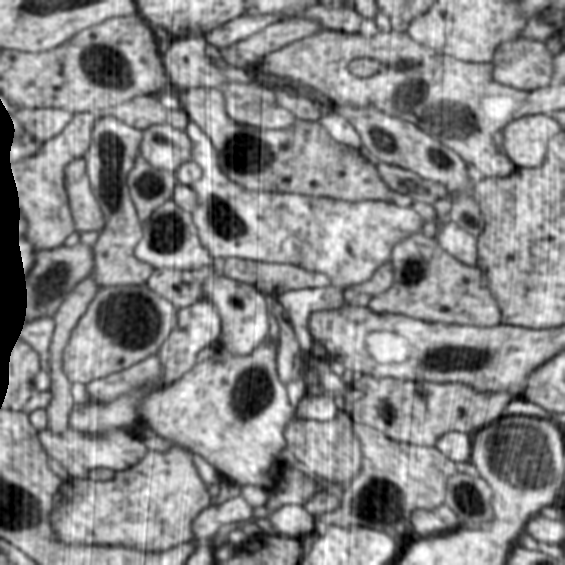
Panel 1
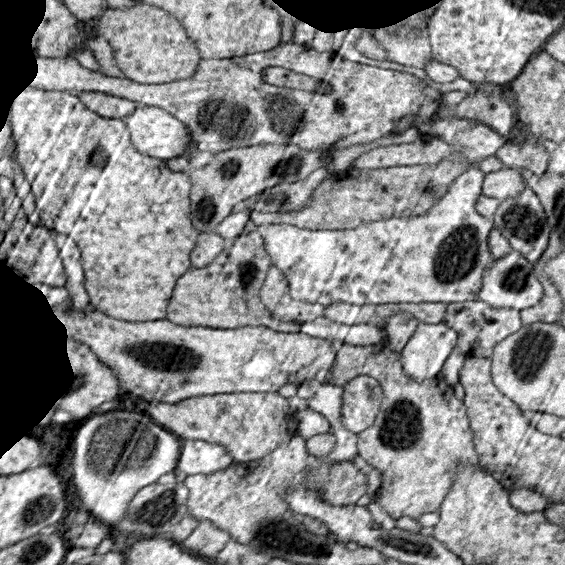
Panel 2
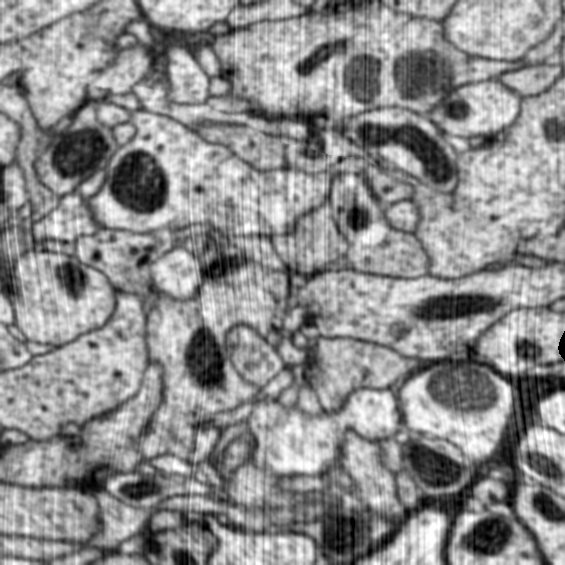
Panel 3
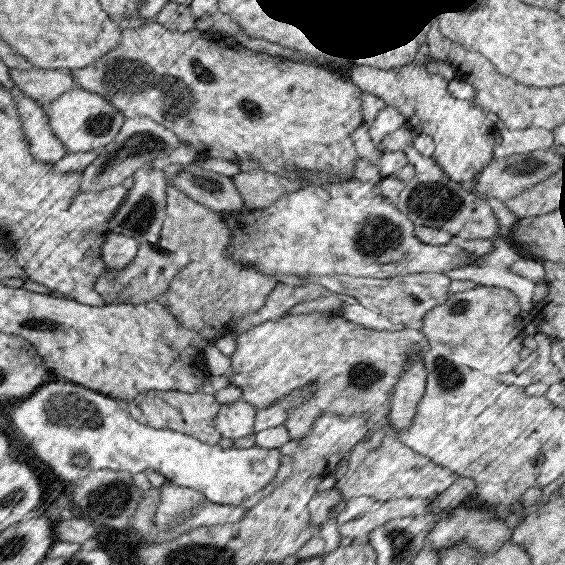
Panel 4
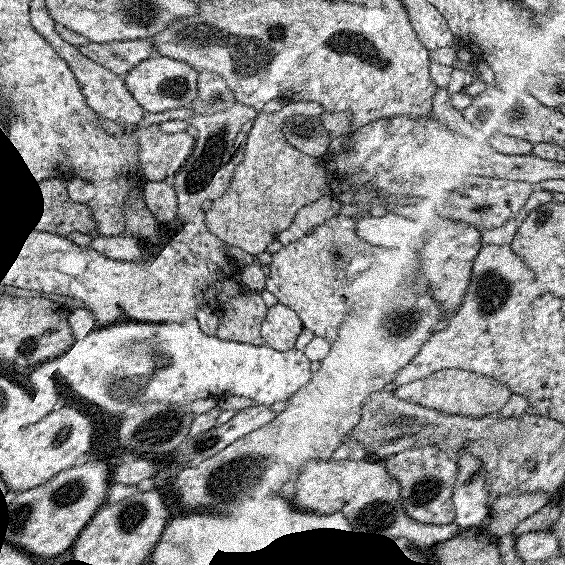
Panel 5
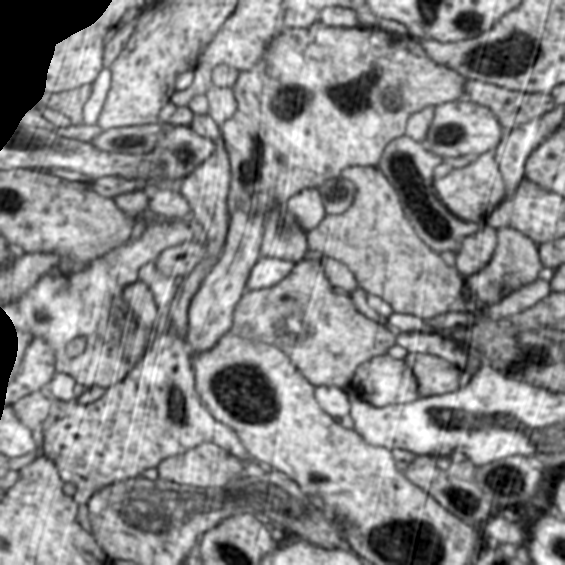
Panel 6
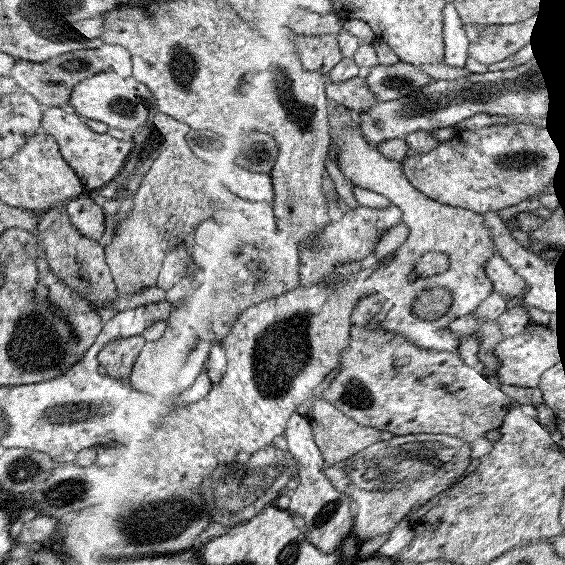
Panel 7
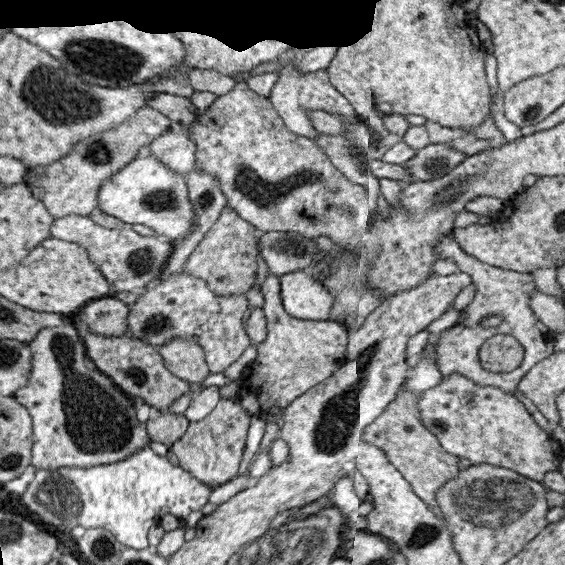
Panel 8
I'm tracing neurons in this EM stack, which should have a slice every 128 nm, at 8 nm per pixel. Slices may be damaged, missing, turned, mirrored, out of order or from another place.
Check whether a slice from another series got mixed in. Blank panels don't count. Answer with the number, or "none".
none

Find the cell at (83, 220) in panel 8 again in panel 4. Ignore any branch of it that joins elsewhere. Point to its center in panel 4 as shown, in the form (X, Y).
(93, 209)

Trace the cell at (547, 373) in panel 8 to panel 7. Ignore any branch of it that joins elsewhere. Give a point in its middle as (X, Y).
(465, 326)

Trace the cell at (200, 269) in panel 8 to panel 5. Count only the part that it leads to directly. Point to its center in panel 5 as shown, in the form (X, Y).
(272, 182)

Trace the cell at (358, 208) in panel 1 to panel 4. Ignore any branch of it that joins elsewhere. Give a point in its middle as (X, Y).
(338, 230)

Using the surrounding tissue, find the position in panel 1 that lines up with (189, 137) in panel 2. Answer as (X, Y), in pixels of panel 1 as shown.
(491, 141)

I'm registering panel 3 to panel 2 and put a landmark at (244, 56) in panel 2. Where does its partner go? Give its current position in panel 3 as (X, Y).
(407, 17)

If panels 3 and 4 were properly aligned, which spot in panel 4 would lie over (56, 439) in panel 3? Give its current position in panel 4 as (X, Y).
(491, 488)

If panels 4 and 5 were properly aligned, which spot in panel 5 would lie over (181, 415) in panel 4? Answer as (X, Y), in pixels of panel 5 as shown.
(245, 326)

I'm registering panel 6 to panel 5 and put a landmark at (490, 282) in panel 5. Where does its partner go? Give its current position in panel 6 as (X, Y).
(172, 370)

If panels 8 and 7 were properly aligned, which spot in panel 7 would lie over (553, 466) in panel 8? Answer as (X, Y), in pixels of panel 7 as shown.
(489, 424)

